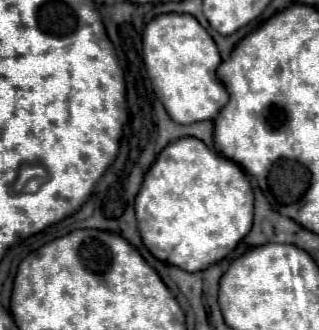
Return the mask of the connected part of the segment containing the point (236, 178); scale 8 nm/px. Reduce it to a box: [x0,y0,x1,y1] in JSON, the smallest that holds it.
[136,138,254,272]

